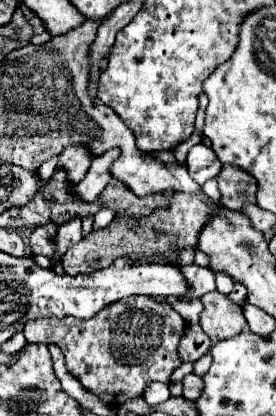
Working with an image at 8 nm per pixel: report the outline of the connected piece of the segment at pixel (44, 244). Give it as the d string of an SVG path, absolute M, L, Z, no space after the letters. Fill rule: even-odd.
M41 225L33 231L31 235L31 249L33 249L33 255L45 255L45 257L51 257L53 251L55 251L55 241L51 239L53 235L57 233L57 227L53 225Z

